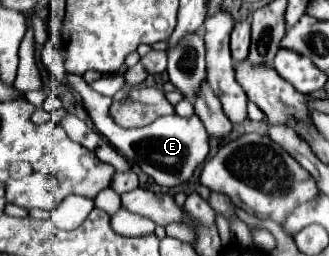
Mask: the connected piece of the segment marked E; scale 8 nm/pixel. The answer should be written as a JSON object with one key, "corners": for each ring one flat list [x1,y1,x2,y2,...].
{"corners":[[65,72,65,76,67,76,67,86,81,94,85,110,87,110,89,118,95,124,95,130,101,136,105,136,113,144,113,148,129,164,139,166,159,186,173,188,173,186,185,184,191,178,193,170,207,158,207,152,209,152,209,134,207,134,205,126,201,124,201,120,197,116,193,116,193,118,181,118,181,116,173,114,173,116,157,118,153,124,149,124,145,128,129,128,127,130,127,128,121,128,121,126,117,126,113,122,113,118,109,114,109,106,111,106,111,98,109,96,103,96,103,94,91,90,87,86,87,82,83,80,83,76,79,76,79,74]]}

